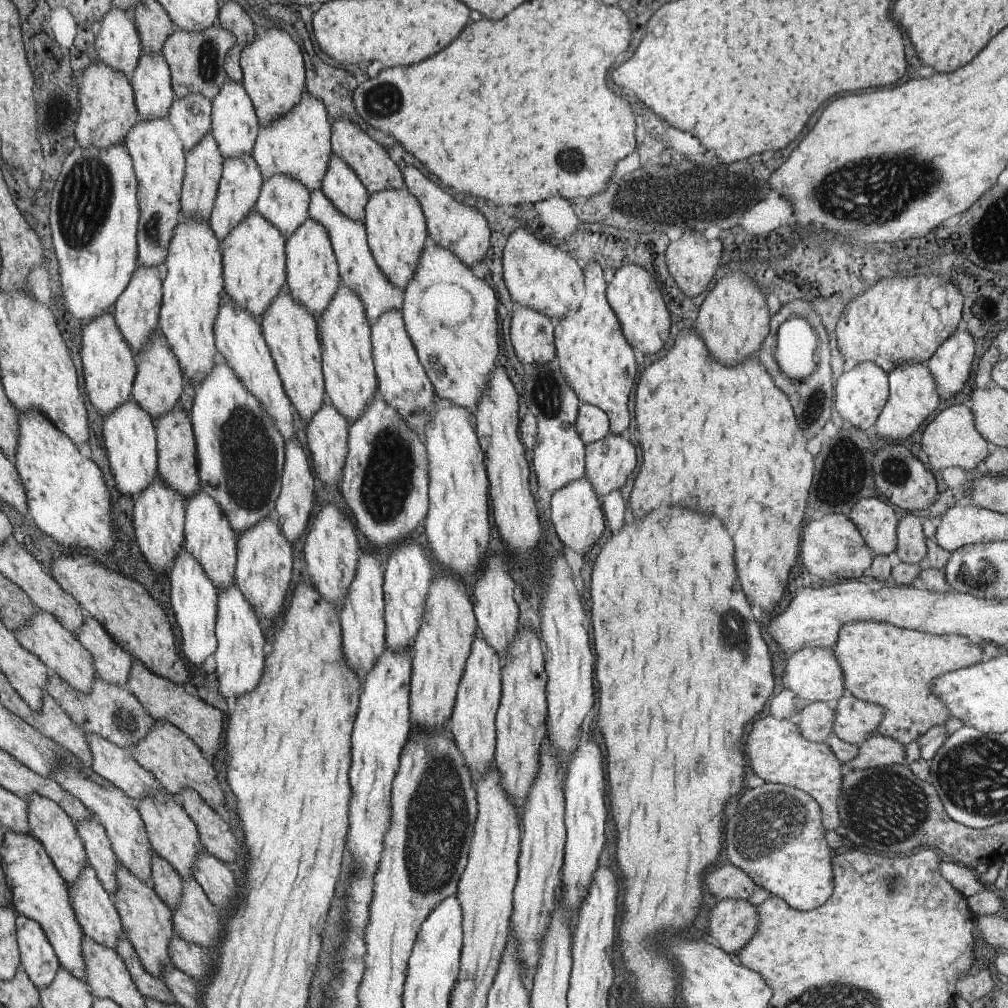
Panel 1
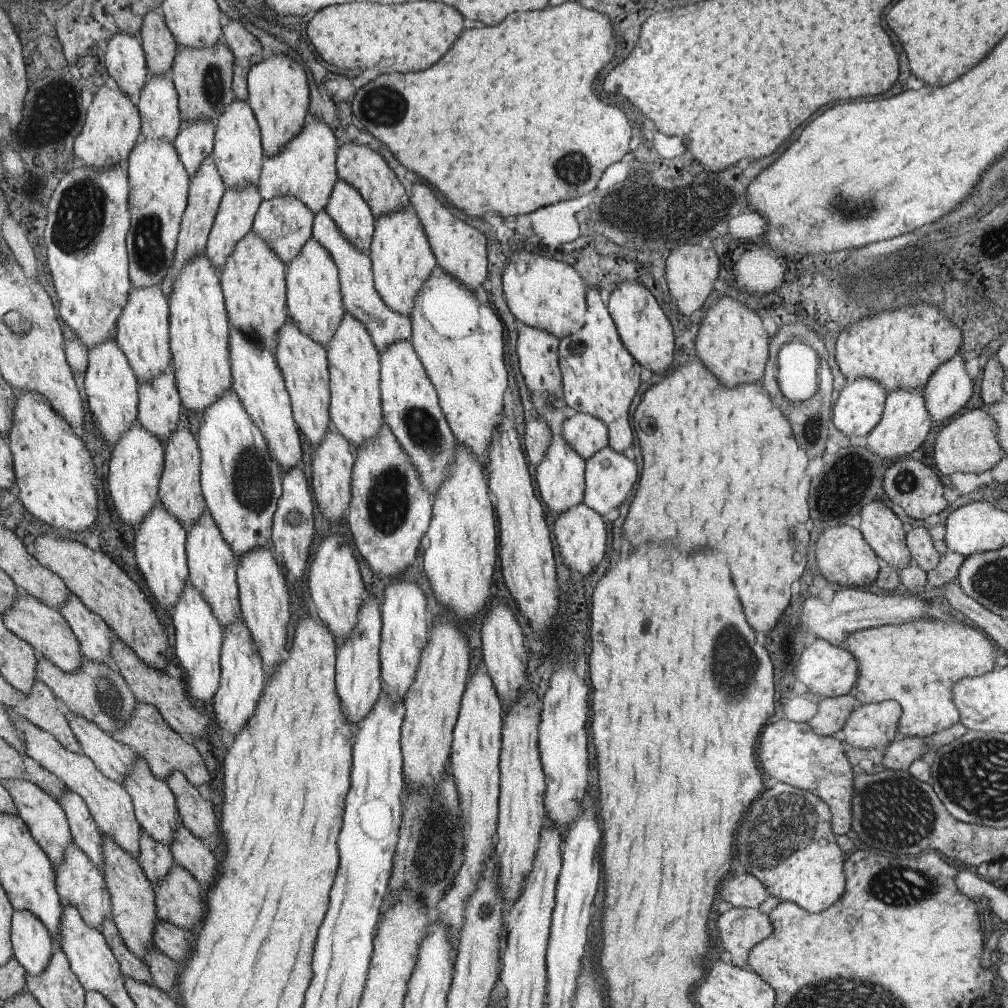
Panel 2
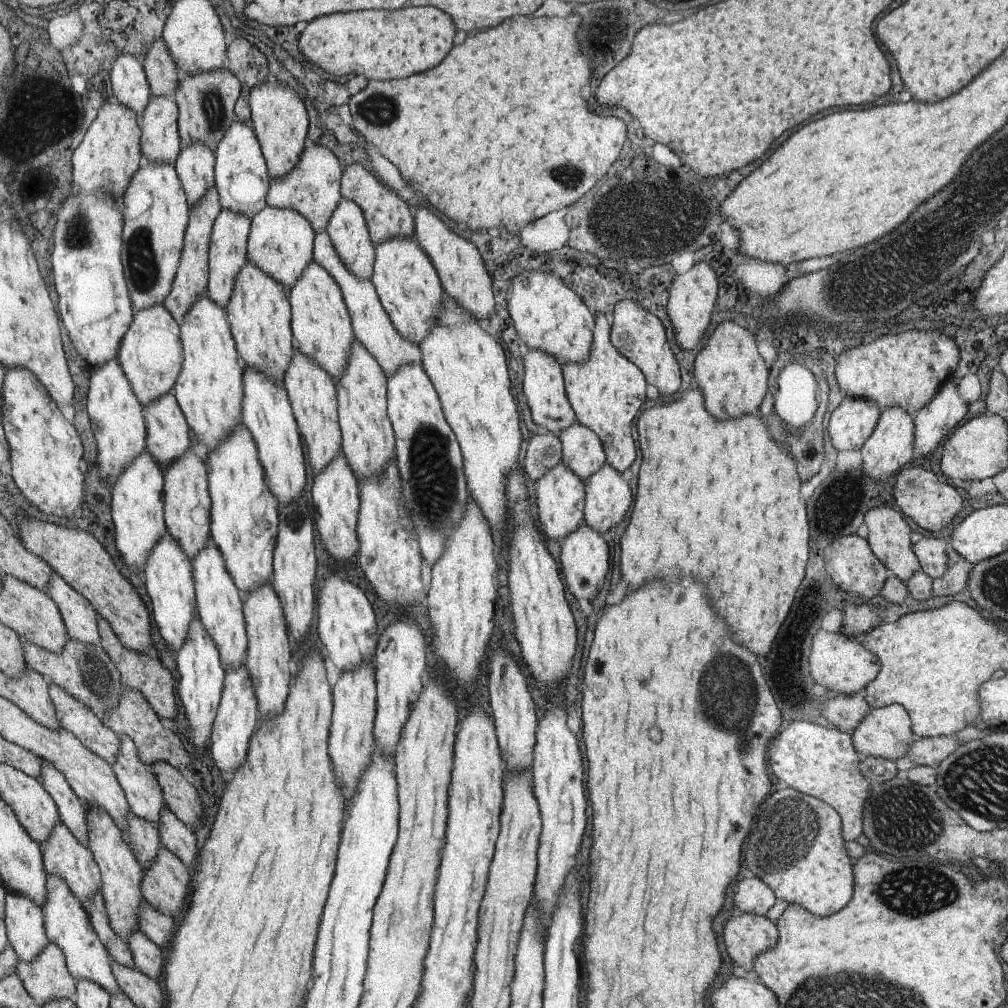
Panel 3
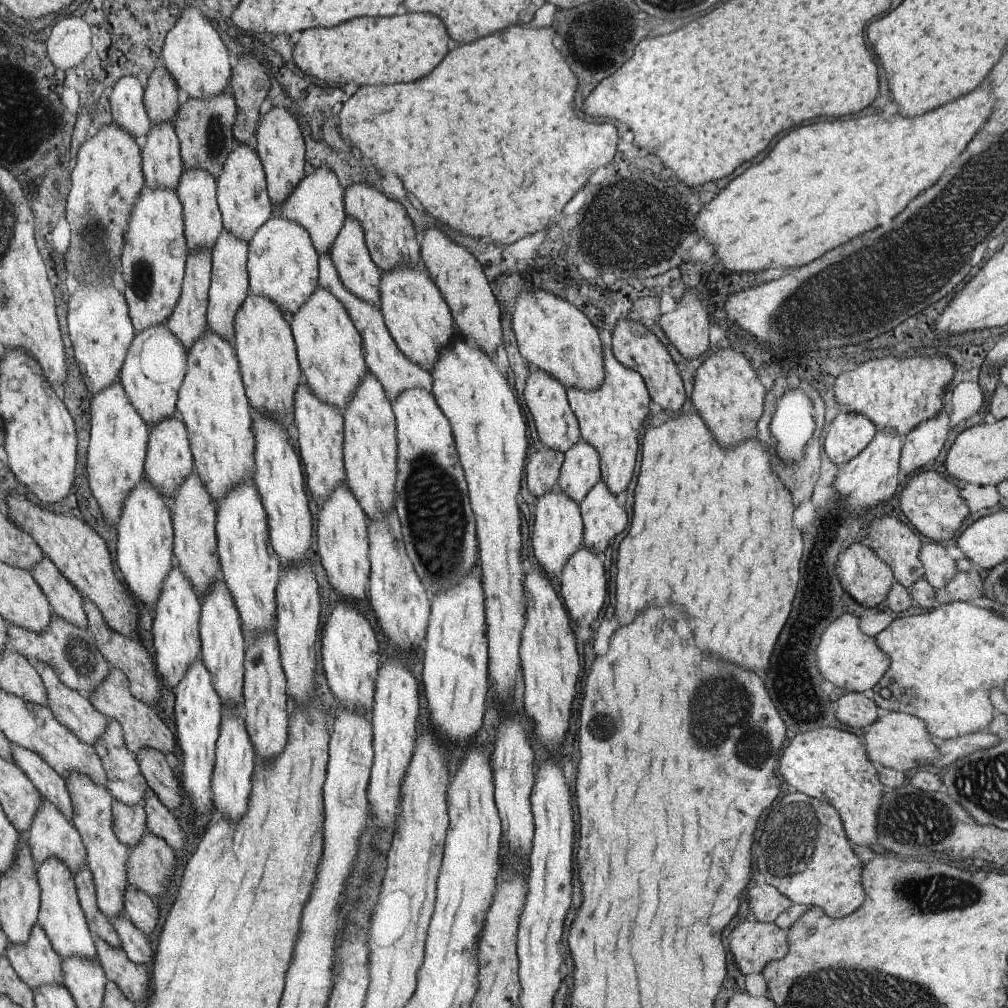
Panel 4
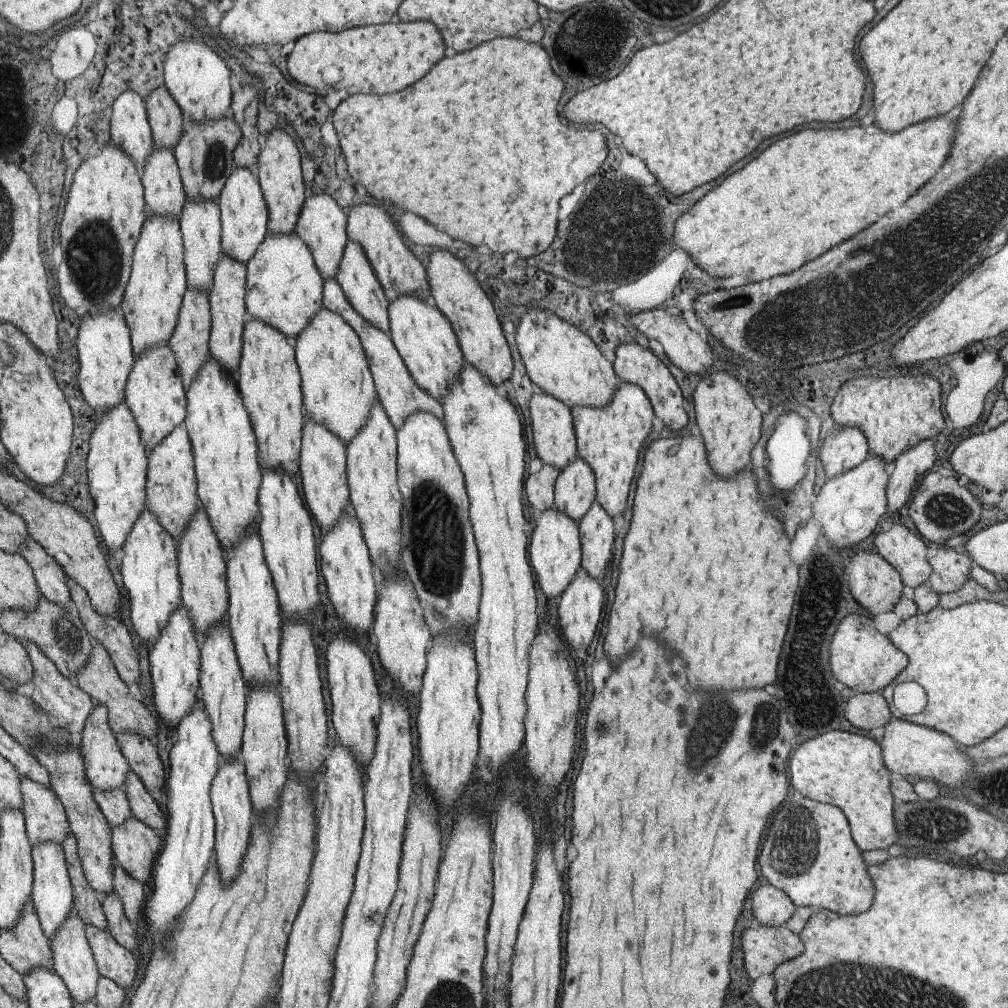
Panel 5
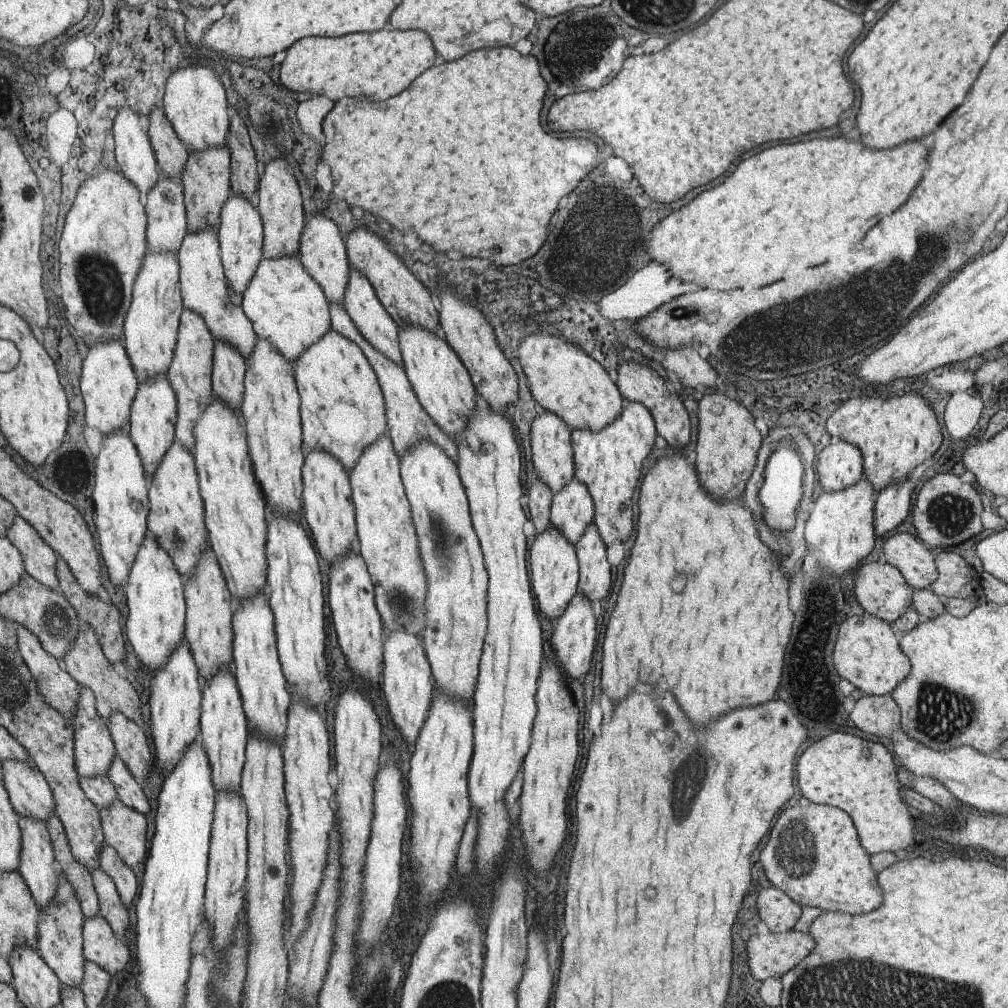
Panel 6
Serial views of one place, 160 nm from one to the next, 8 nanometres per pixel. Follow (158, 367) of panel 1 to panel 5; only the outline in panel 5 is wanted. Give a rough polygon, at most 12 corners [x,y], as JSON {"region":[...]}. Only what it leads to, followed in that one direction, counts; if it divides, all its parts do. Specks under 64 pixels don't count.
{"region":[[175,427],[149,453],[148,510],[181,538],[195,513],[191,440]]}

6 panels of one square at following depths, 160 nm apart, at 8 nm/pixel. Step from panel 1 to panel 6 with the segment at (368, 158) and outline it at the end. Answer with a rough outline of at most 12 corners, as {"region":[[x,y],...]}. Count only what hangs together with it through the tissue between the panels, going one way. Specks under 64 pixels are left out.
{"region":[[372,231],[347,234],[350,268],[397,328],[439,336],[428,290]]}

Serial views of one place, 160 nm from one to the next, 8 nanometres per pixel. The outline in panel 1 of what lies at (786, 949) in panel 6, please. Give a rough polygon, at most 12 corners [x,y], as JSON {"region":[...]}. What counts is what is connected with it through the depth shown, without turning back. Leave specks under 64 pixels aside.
{"region":[[719,900],[706,928],[735,957],[757,932],[756,908]]}

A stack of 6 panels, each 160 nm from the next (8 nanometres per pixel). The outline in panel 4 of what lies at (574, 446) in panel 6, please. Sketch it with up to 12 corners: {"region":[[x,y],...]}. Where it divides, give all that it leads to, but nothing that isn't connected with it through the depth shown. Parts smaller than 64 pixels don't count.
{"region":[[601,342],[597,389],[564,388],[580,439],[617,496],[637,458],[650,397]]}

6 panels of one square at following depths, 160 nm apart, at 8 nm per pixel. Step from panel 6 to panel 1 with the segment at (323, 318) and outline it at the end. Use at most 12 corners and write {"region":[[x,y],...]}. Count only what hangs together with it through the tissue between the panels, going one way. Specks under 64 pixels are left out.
{"region":[[277,174],[254,210],[288,239],[307,219],[311,194]]}

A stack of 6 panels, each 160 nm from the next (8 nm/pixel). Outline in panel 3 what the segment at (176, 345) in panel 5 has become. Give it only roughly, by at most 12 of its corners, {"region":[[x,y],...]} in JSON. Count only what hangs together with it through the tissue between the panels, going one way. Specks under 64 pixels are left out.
{"region":[[211,187],[189,207],[179,264],[162,302],[179,324],[205,296],[220,212]]}

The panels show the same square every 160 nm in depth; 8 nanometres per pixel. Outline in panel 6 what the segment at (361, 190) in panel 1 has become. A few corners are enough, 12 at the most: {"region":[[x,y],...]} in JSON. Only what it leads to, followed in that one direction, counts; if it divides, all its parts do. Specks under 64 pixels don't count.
{"region":[[351,269],[342,300],[365,340],[402,368],[399,328]]}

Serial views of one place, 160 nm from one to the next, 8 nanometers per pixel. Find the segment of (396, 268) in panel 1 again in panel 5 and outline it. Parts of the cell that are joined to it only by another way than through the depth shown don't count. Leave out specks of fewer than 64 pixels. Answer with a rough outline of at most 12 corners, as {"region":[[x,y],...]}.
{"region":[[431,302],[387,307],[389,338],[416,384],[441,404],[464,364]]}

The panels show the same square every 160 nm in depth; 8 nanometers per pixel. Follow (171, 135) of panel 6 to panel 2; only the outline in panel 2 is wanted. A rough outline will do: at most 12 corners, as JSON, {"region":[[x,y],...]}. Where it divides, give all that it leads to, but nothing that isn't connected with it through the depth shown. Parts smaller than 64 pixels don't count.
{"region":[[162,14],[143,18],[150,77],[168,74],[176,50]]}

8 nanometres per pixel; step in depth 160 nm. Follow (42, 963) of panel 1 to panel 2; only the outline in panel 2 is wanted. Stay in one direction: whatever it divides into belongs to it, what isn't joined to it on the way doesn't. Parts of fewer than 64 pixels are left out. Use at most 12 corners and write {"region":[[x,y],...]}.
{"region":[[27,910],[12,916],[14,959],[39,976],[55,950],[51,934]]}

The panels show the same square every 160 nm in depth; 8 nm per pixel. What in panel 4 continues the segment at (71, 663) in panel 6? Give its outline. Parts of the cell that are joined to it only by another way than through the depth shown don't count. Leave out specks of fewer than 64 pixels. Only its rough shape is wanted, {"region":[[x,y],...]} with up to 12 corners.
{"region":[[112,666],[95,692],[93,708],[124,729],[132,752],[173,752],[167,726],[129,694]]}

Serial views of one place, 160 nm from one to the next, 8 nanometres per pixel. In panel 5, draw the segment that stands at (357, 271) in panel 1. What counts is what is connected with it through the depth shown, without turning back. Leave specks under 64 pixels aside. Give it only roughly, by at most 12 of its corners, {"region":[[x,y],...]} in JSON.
{"region":[[335,279],[324,308],[360,337],[376,398],[399,429],[415,411],[443,406],[412,379],[389,336],[367,324]]}

